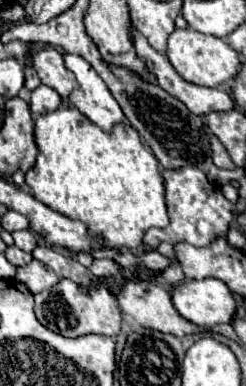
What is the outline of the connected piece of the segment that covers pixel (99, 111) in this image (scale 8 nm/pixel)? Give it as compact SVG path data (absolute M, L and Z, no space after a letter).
M63 54L63 60L79 82L79 88L73 92L71 98L73 106L79 112L83 112L93 124L97 124L105 132L111 132L115 124L127 122L121 106L117 104L105 82L81 56Z

